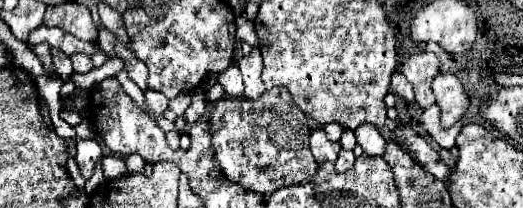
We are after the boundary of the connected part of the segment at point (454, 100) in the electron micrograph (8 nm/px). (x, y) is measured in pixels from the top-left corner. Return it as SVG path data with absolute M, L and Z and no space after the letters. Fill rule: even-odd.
M438 72L432 82L436 104L442 110L442 126L450 128L468 110L468 94L454 72Z

